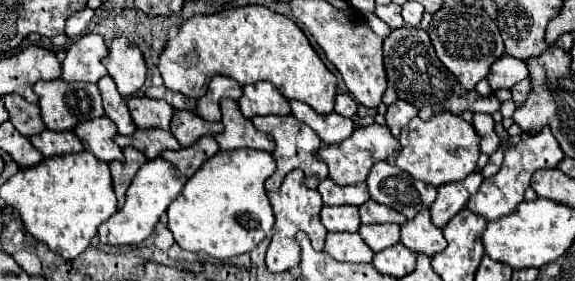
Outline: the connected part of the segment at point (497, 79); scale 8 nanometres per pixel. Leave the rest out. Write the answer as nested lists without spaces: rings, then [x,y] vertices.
[[[503,55],[503,57],[499,57],[499,61],[495,61],[491,65],[487,81],[493,91],[511,89],[515,83],[523,81],[527,75],[529,75],[529,71],[527,71],[525,61],[519,61],[511,55]]]

